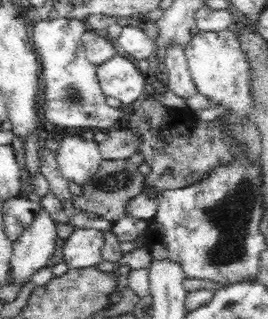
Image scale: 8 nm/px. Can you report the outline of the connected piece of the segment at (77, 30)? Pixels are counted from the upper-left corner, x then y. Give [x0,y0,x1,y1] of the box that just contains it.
[32,19,131,131]

